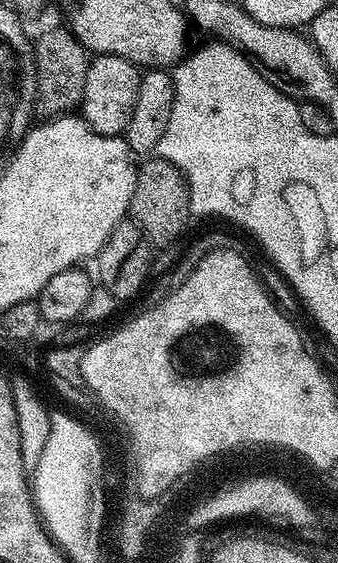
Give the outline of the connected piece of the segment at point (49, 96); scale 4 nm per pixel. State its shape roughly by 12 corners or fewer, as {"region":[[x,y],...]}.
{"region":[[67,27],[34,40],[41,117],[73,111],[90,53]]}

